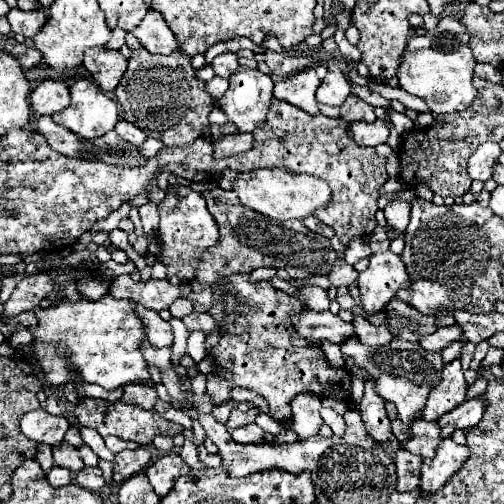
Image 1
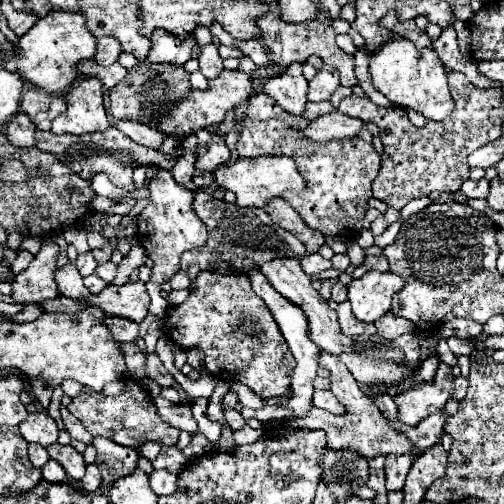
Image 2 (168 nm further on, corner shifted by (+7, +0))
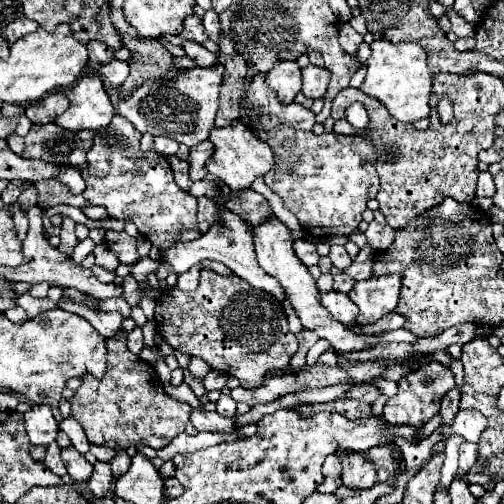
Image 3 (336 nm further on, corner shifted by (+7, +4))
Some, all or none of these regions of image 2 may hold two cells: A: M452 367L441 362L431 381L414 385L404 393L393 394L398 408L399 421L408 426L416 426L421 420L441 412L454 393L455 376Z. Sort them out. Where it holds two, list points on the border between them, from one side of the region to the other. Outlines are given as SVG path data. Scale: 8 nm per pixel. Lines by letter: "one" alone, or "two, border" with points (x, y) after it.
A: one

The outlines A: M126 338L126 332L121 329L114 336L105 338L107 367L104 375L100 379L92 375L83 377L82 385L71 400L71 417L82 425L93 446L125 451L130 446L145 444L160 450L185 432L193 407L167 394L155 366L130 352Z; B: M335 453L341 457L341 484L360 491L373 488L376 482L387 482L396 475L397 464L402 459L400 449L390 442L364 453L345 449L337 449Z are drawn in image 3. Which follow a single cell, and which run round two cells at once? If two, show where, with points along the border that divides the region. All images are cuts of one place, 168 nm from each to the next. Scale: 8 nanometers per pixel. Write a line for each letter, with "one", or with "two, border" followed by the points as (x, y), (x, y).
A: one
B: two, border (363, 453), (362, 455), (373, 466), (377, 481)

